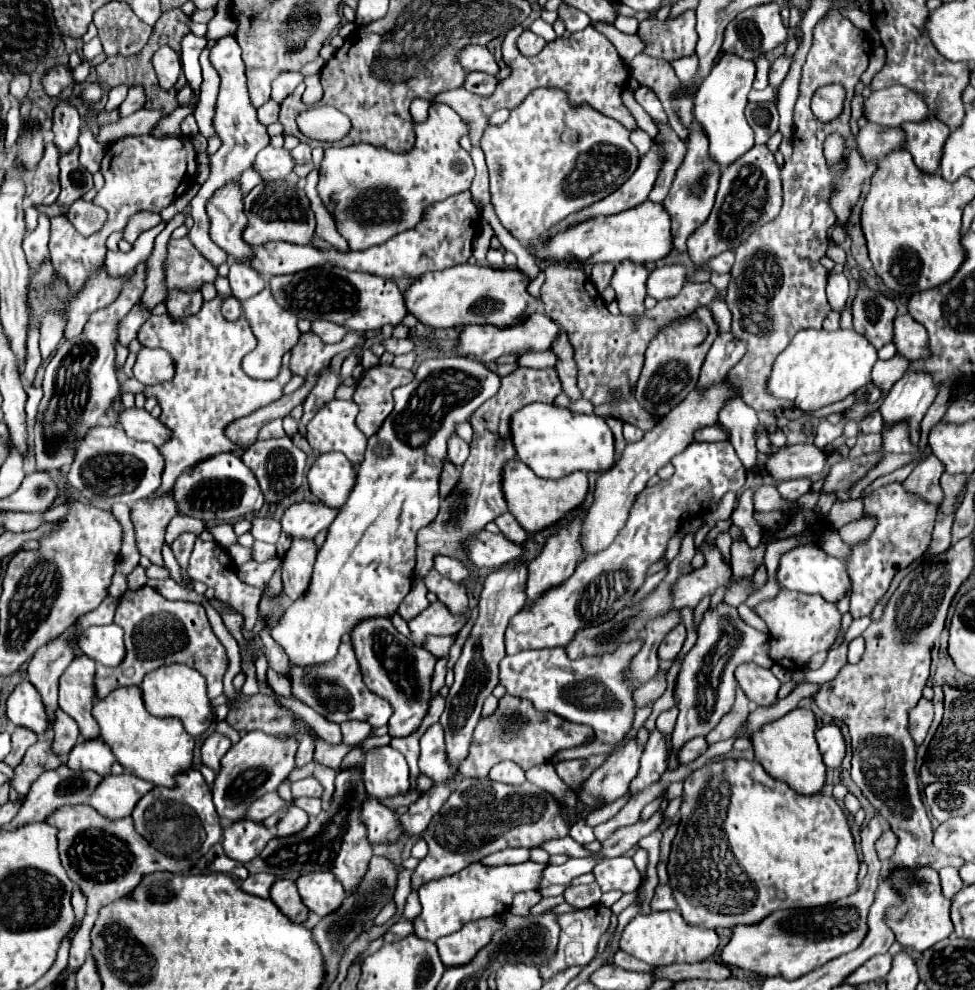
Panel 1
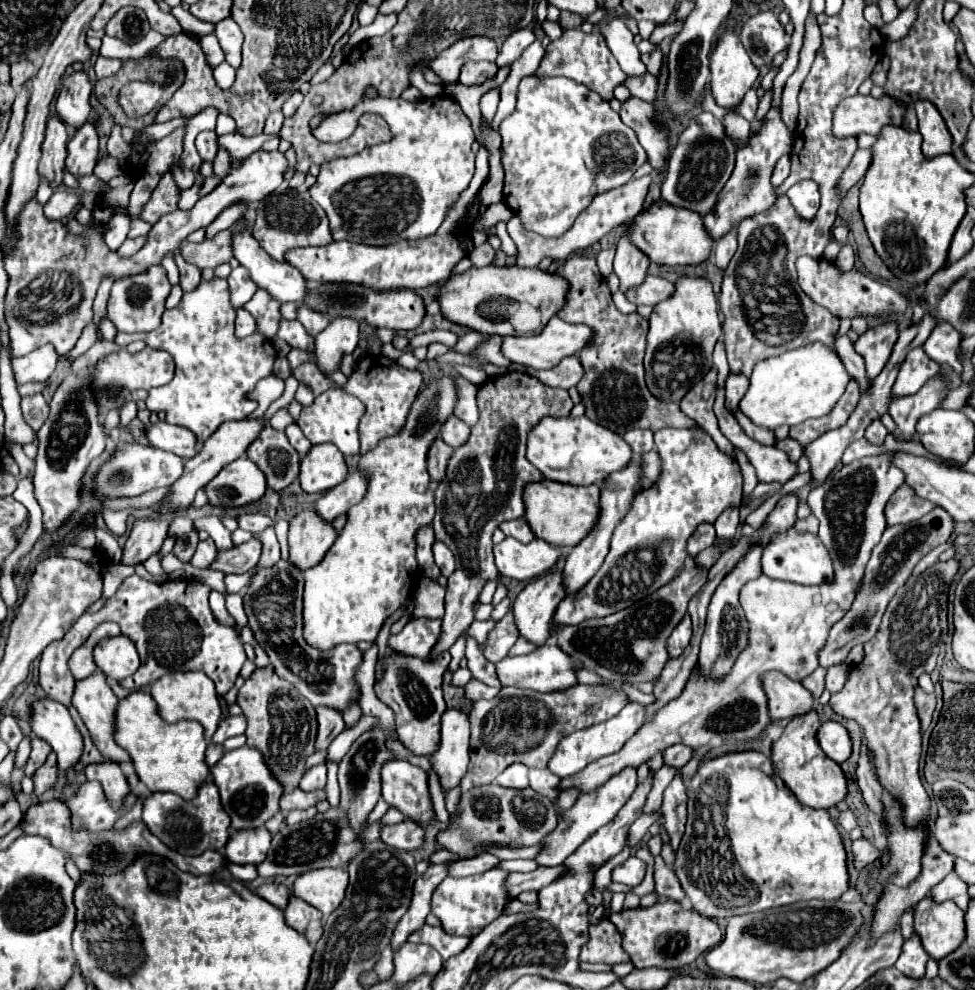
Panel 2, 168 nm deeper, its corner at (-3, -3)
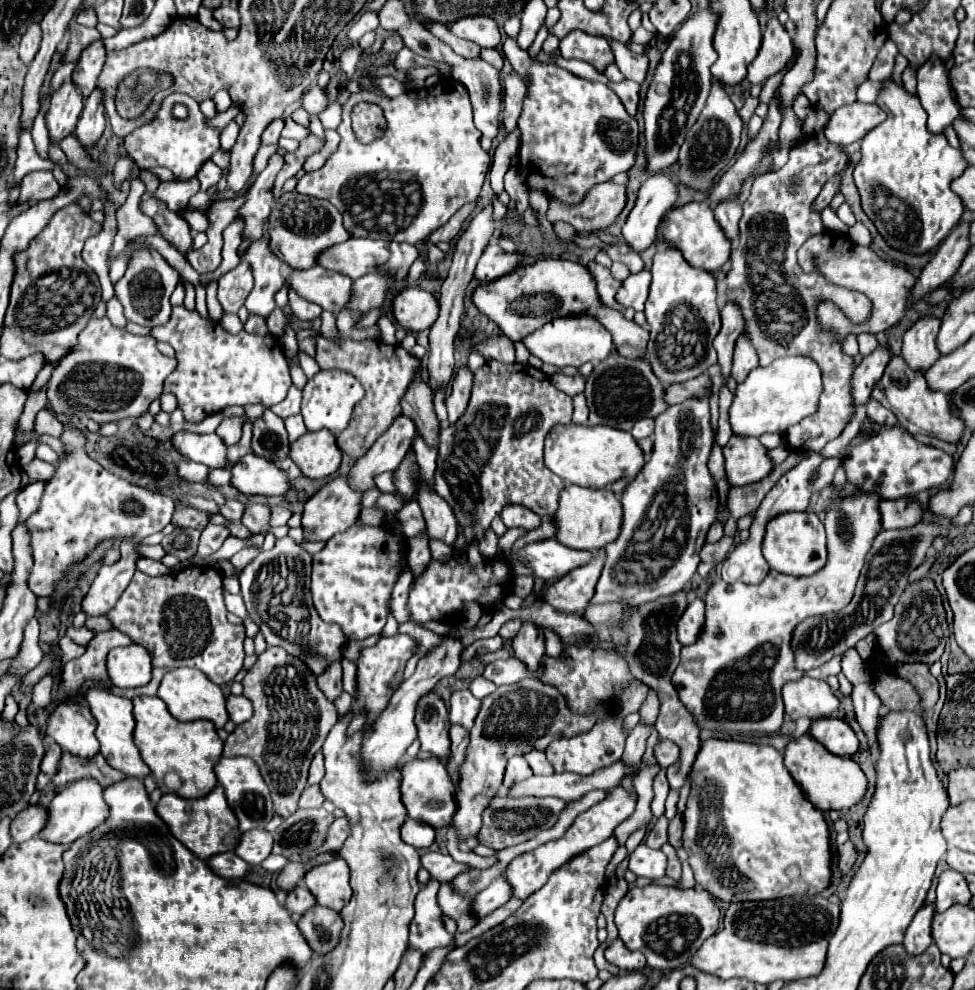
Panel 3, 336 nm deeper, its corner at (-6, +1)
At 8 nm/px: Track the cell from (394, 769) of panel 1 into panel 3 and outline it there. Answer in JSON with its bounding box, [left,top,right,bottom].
[399,758,457,828]

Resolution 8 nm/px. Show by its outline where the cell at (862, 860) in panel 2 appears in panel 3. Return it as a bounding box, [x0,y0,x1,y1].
[837,840,859,874]

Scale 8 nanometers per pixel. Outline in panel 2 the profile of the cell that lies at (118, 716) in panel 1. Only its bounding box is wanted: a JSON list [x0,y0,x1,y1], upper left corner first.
[116,692,210,800]

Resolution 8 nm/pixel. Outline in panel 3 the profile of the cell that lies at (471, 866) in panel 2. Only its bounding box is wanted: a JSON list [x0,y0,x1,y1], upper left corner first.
[421,852,471,882]

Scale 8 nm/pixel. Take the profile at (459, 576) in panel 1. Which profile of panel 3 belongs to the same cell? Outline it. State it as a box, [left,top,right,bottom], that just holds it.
[415,482,457,548]

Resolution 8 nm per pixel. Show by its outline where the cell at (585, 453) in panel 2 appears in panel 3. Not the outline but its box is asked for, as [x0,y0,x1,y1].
[545,424,643,488]

